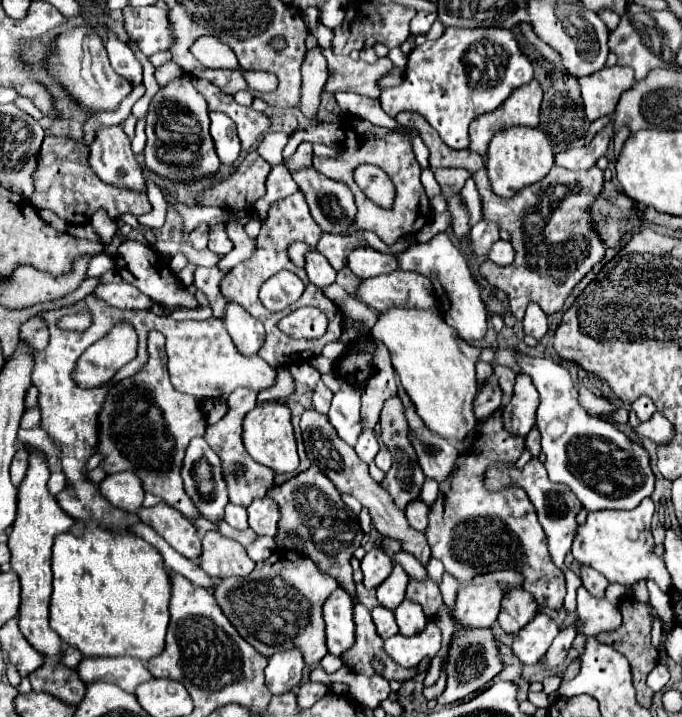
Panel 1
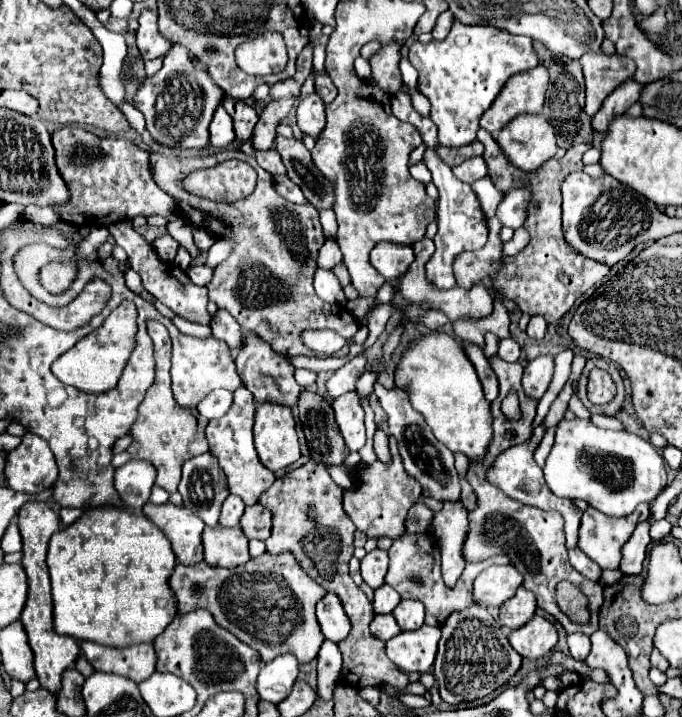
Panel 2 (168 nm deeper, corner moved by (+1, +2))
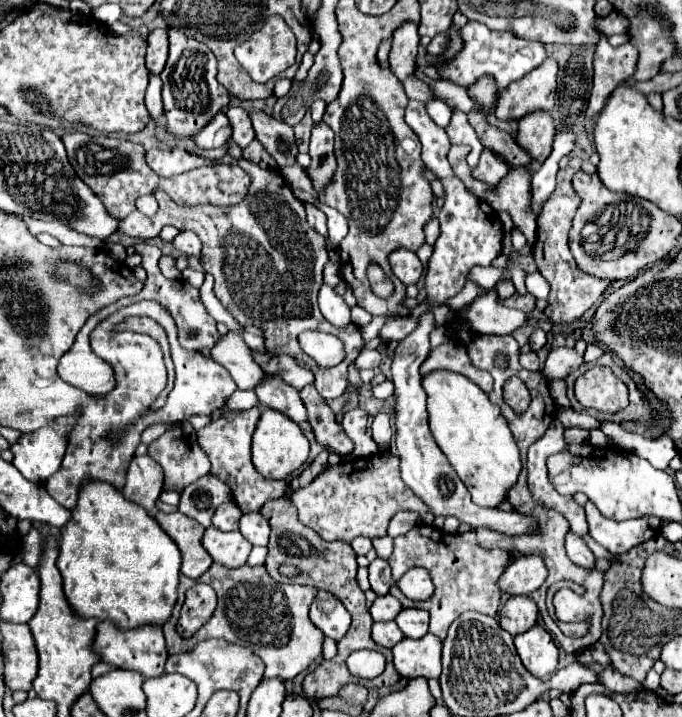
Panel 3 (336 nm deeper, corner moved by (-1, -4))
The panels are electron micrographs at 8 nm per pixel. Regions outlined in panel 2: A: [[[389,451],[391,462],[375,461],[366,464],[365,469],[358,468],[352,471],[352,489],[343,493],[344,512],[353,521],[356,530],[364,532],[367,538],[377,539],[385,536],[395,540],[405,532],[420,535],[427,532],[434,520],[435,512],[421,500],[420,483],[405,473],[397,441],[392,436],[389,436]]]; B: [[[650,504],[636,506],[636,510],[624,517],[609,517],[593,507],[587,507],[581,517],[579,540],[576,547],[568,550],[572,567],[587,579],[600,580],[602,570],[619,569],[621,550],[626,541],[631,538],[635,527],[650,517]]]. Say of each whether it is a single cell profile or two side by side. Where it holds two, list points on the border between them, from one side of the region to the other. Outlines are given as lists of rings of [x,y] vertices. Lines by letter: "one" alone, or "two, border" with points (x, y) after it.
A: two, border (420, 500), (405, 515), (403, 524), (405, 531)
B: two, border (577, 545), (590, 557), (603, 569)

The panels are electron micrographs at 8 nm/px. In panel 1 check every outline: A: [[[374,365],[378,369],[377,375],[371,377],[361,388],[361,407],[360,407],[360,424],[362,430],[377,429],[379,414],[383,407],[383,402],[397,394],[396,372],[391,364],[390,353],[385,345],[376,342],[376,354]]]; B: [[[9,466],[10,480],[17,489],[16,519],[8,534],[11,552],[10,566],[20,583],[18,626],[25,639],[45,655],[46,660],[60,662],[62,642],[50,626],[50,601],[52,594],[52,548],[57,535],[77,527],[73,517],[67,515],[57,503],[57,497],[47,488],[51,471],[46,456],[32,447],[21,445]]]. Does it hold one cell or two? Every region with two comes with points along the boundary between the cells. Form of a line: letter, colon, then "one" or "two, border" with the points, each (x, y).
A: one
B: two, border (29, 447), (27, 450), (26, 469), (16, 487)

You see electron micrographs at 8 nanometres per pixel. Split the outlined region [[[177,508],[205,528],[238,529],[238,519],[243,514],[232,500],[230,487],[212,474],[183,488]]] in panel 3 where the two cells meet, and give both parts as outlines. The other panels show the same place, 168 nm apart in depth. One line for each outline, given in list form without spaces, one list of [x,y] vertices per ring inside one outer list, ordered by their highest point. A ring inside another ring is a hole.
[[[207,474],[180,492],[177,508],[183,515],[198,521],[205,528],[213,526],[212,516],[222,503],[230,502],[230,487],[218,477]]]
[[[234,500],[222,503],[212,516],[212,524],[216,529],[238,529],[238,519],[242,517],[242,510]]]

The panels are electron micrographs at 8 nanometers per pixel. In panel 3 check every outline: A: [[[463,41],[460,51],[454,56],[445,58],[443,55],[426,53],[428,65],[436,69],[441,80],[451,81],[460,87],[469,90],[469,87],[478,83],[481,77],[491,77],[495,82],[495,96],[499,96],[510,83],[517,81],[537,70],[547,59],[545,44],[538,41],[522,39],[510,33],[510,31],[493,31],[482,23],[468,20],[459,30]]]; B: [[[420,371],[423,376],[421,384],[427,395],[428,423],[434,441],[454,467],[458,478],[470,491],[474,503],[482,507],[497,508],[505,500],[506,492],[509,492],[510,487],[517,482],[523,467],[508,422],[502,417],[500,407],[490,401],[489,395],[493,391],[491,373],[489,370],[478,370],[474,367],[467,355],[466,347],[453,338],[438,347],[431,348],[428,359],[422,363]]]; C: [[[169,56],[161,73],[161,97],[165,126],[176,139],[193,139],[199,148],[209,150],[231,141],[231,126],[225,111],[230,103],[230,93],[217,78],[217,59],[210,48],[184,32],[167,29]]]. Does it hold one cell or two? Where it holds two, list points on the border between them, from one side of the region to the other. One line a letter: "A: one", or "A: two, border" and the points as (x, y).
A: one
B: two, border (423, 376), (428, 371), (434, 369), (453, 370), (463, 374), (488, 396)
C: two, border (224, 112), (219, 111), (193, 138)

